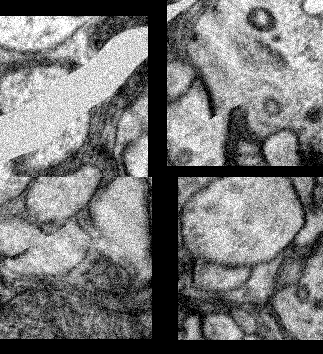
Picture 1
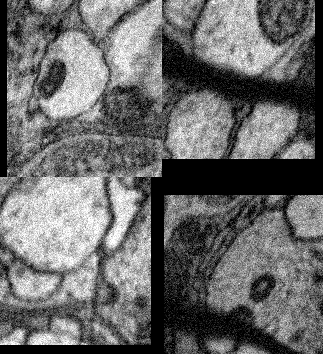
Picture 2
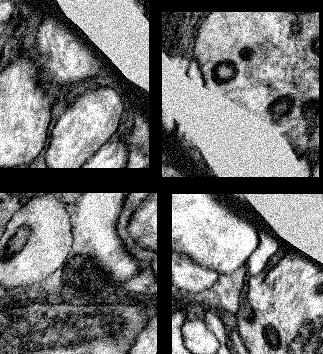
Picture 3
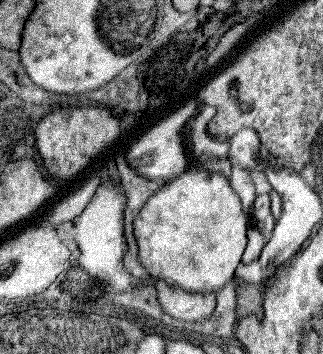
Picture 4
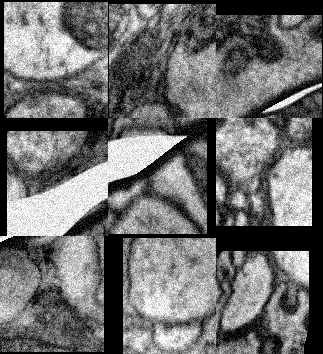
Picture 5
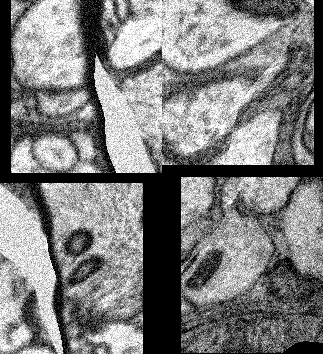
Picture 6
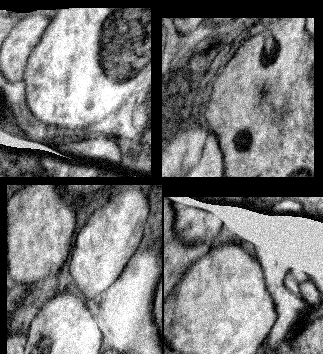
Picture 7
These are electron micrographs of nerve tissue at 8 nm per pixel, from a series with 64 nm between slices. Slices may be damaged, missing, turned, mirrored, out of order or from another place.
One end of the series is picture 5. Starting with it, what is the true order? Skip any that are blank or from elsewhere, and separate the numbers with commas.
5, 6, 4, 1, 7, 3, 2

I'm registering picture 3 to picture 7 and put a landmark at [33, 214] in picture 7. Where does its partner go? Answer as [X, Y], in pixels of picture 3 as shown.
[2, 111]

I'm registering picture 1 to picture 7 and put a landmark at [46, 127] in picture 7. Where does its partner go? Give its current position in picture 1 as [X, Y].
[11, 49]

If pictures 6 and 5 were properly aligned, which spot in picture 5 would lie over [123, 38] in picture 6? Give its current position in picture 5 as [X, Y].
[241, 293]

